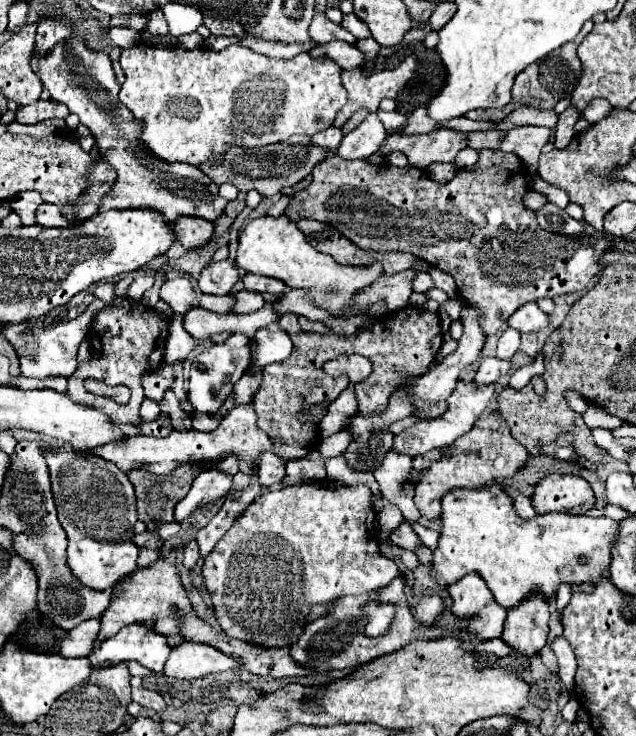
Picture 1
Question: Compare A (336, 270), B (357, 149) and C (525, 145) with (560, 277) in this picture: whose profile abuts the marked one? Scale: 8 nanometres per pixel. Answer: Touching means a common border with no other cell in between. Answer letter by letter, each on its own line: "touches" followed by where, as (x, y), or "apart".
A: touches (290, 218)
B: touches (349, 159)
C: touches (519, 156)

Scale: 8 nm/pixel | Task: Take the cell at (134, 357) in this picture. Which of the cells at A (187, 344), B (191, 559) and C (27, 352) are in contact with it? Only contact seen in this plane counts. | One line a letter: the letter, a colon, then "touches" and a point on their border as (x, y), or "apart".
A: touches (165, 341)
B: apart
C: touches (103, 311)

